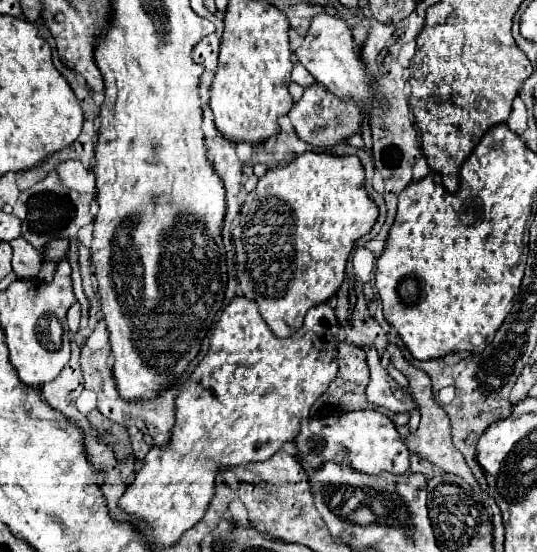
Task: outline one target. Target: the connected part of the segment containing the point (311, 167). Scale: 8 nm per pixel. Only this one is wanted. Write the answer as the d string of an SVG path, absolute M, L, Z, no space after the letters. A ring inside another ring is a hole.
M307 151L289 165L267 171L257 187L247 195L239 219L233 225L233 245L237 249L239 285L243 295L257 303L261 317L277 337L291 337L311 307L329 301L345 279L345 265L353 243L367 235L377 221L377 205L367 197L365 171L359 157L335 157Z

